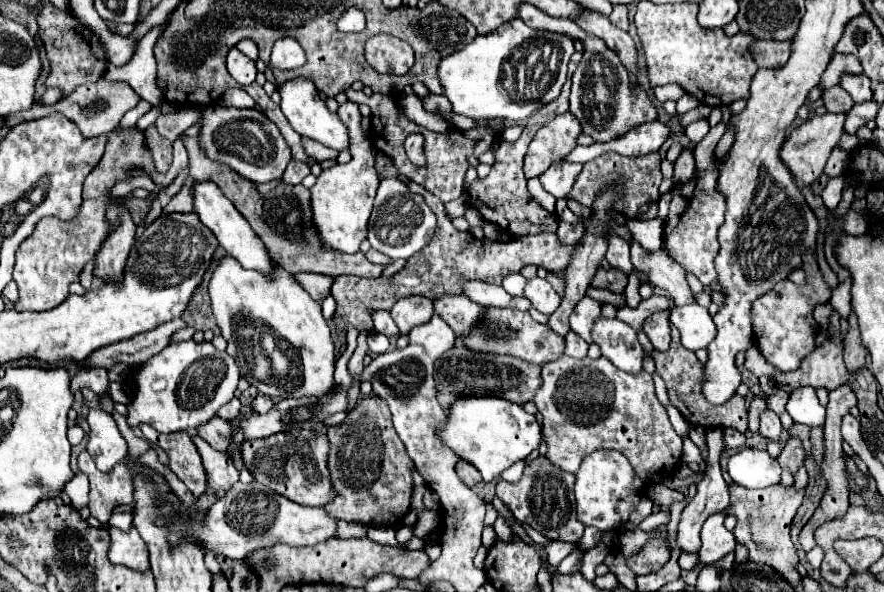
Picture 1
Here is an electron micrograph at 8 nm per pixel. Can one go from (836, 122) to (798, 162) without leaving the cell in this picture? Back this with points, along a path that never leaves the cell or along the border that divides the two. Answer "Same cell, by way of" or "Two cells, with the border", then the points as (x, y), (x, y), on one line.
Same cell, by way of (824, 131), (813, 145), (795, 158)

